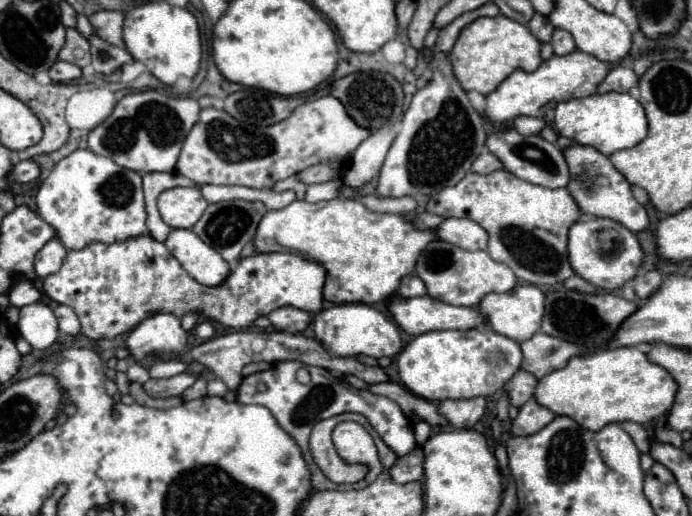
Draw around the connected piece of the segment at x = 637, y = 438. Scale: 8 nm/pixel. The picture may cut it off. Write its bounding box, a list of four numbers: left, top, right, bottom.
[622,421,650,453]

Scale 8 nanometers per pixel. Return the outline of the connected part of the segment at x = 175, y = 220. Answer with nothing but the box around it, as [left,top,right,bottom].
[158,187,208,229]

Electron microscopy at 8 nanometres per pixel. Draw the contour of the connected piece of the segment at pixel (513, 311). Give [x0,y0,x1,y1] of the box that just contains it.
[478,285,544,341]

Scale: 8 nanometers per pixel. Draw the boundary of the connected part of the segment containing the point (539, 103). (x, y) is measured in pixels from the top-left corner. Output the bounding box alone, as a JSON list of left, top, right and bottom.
[486,49,638,125]

